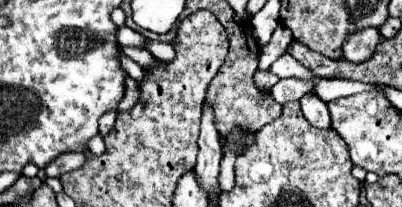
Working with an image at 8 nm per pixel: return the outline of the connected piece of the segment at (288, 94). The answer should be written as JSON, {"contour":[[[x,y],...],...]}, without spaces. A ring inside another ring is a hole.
{"contour":[[[280,79],[274,87],[272,87],[272,97],[284,105],[288,101],[298,101],[304,93],[312,91],[312,83],[300,81],[300,79]]]}

